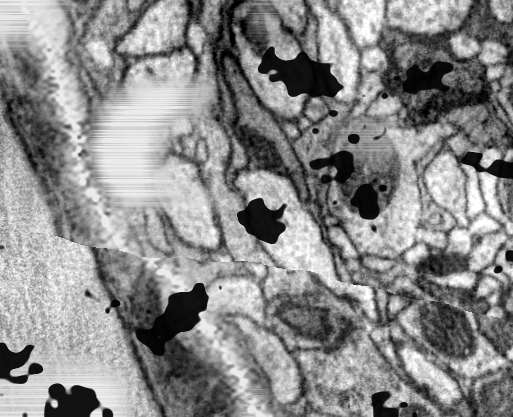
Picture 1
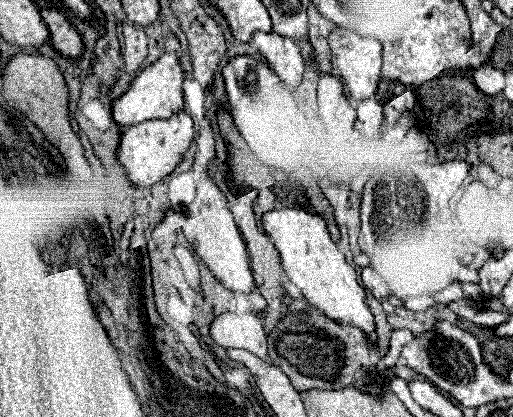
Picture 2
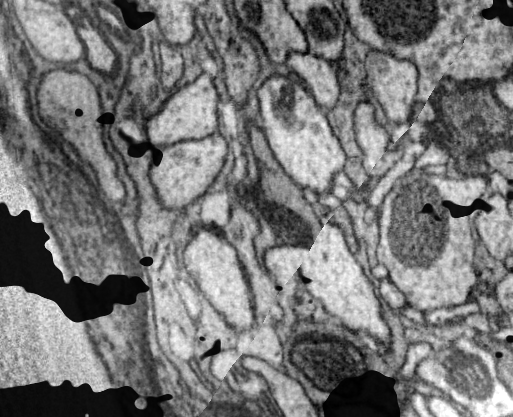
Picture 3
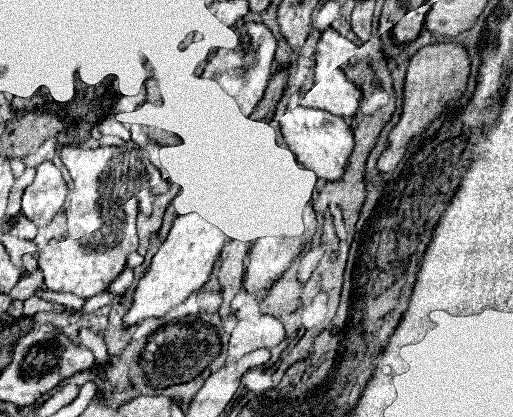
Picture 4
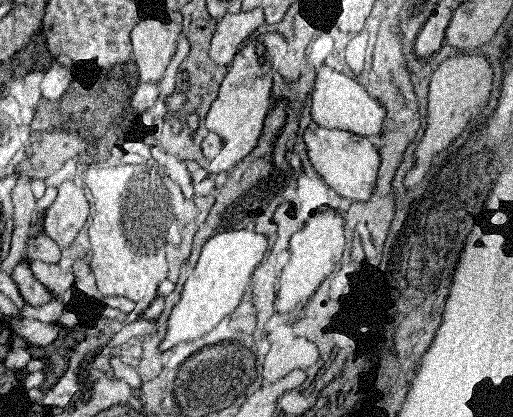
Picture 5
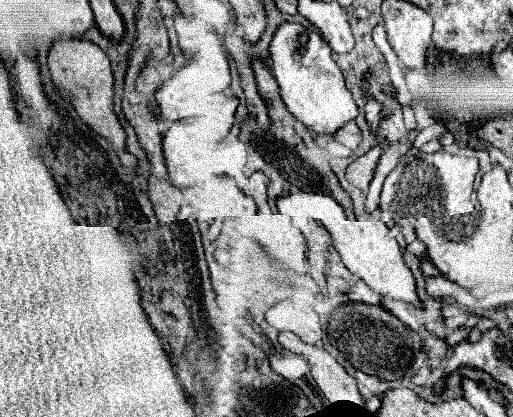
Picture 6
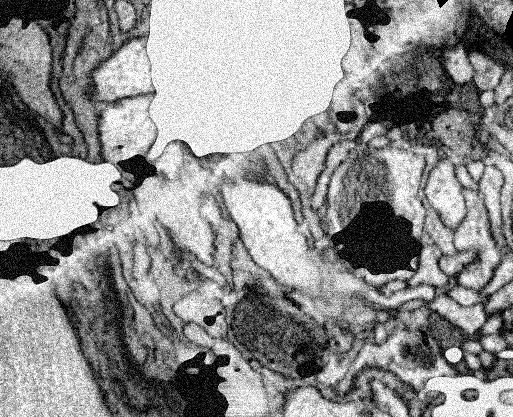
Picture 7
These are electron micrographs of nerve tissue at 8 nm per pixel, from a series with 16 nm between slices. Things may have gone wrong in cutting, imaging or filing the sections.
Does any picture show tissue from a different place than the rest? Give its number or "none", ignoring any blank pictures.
none

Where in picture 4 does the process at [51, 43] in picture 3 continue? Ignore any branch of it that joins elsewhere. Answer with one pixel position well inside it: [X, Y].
[455, 9]

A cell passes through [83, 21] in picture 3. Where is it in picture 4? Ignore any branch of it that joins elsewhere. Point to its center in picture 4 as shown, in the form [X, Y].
[408, 27]

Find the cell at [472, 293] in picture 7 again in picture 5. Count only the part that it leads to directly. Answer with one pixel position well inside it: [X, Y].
[47, 313]

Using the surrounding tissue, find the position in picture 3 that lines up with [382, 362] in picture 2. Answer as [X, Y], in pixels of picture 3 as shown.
[399, 375]

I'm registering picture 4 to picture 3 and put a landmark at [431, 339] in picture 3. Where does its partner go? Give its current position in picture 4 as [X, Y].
[79, 326]

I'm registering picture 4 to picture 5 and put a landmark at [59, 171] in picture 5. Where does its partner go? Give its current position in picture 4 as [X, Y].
[39, 149]

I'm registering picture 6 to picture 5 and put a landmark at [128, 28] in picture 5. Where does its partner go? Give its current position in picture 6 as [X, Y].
[435, 17]

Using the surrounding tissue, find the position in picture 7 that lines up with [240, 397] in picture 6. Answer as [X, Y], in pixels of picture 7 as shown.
[148, 389]

